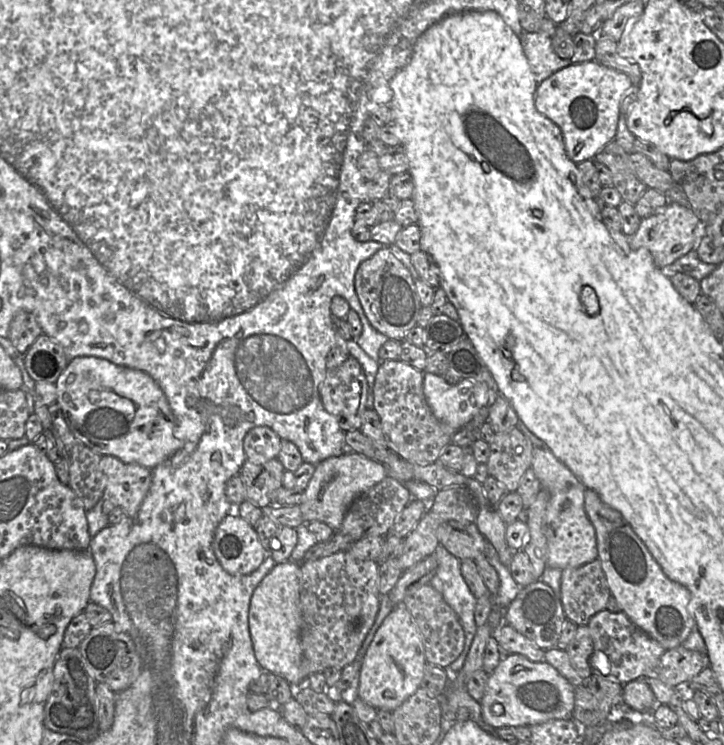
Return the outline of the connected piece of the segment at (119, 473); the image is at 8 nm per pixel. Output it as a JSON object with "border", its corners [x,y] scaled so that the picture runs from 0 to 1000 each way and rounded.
{"border":[[[153,611],[140,612],[145,636],[144,664],[188,695],[210,650],[210,631],[188,621],[171,621]]]}

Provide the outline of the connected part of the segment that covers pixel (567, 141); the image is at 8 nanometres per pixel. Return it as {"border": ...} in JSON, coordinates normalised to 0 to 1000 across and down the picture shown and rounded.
{"border":[[[822,81],[790,85],[743,111],[739,144],[750,157],[773,173],[785,211],[793,219],[801,219],[820,212],[826,203],[849,187],[858,136],[872,115],[867,101]]]}

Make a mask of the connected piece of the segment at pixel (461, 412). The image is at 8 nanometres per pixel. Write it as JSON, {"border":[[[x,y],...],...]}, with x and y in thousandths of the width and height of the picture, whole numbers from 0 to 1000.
{"border":[[[584,499],[584,525],[594,549],[606,565],[630,577],[644,572],[667,546],[677,546],[684,534],[688,533],[686,523],[674,518],[670,513],[642,507],[628,517],[623,517],[616,513],[612,505]]]}

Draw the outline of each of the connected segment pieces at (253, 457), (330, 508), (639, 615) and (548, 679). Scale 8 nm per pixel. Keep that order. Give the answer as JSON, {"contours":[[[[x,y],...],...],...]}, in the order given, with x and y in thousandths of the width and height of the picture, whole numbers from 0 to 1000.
{"contours":[[[[369,572],[351,573],[337,588],[341,617],[352,623],[363,623],[384,615],[388,591],[384,583]]],[[[490,607],[449,616],[436,624],[435,635],[413,678],[421,702],[438,698],[467,713],[486,675],[533,640],[536,635],[529,623]]],[[[809,656],[807,681],[822,709],[825,750],[830,754],[844,799],[858,820],[920,872],[941,867],[961,843],[952,820],[953,793],[921,774],[869,701],[855,686],[837,678],[820,658]]],[[[715,877],[695,883],[675,906],[663,942],[670,968],[684,977],[744,972],[761,965],[791,965],[794,922],[754,887],[736,889]]]]}

